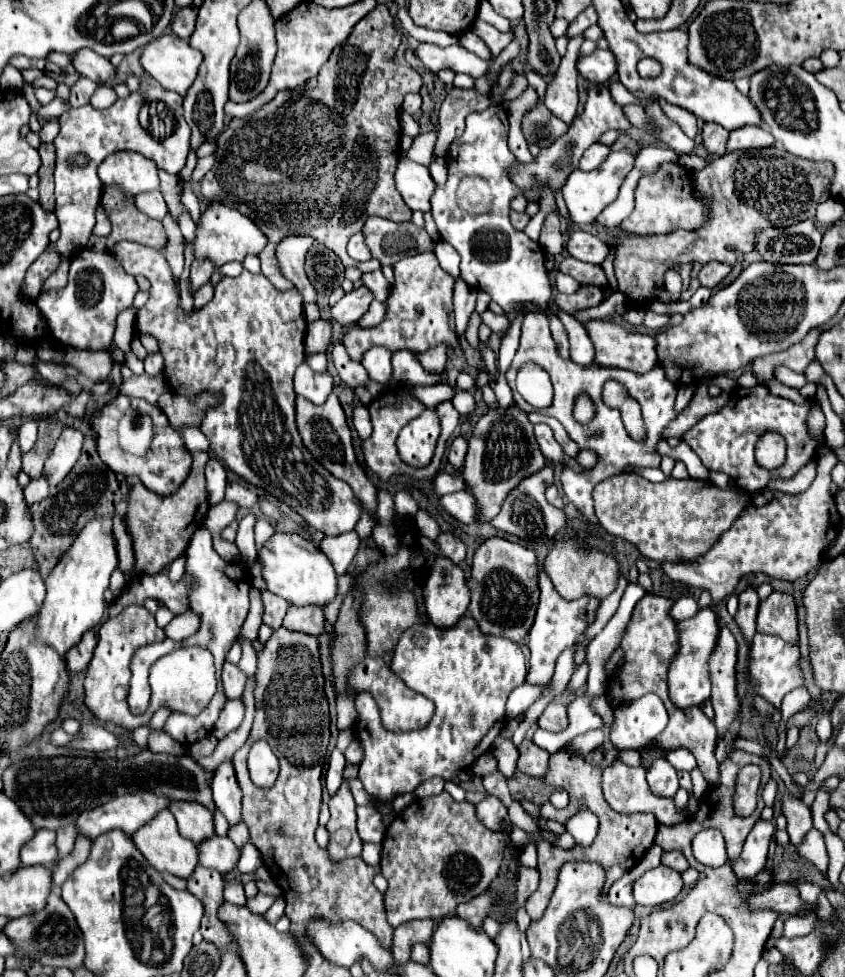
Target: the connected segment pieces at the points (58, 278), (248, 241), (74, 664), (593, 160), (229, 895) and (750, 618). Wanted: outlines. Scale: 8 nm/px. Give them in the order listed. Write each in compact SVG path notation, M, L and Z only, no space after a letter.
M63 258L57 272L51 274L47 278L47 282L43 284L43 290L51 290L51 288L63 288L67 284L67 270L69 270L69 258Z
M209 204L207 210L201 214L197 234L195 234L195 240L191 242L191 248L193 248L195 260L213 260L213 264L221 268L223 264L233 262L233 260L243 262L247 254L257 256L265 248L265 244L267 244L267 238L247 216L243 216L241 212L225 204Z
M87 630L81 638L81 642L69 650L69 656L67 656L67 666L73 674L77 672L83 672L87 668L87 664L91 662L93 658L93 650L97 646L97 638L95 638L95 632L93 630Z
M591 144L589 150L585 150L583 158L581 158L581 164L579 164L579 170L583 172L589 172L589 170L595 170L609 154L609 146L603 146L603 144Z
M235 880L233 884L227 884L223 896L225 896L227 902L231 902L231 904L235 904L235 906L245 906L245 902L247 902L241 880Z
M747 588L739 594L739 610L735 614L737 624L741 626L745 638L751 642L753 634L755 634L755 616L757 616L757 608L759 608L759 596L755 588Z

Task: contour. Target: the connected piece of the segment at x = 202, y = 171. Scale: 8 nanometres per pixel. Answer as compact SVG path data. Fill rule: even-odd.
M211 154L211 156L205 156L205 158L199 158L199 160L197 160L197 168L195 168L193 176L191 176L191 182L199 182L199 180L211 170L213 162L215 162L215 156L213 156L213 154Z

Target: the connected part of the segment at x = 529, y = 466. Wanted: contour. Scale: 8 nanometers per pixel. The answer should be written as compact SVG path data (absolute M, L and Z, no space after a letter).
M519 406L493 408L479 418L469 438L469 450L463 464L463 478L469 484L469 492L475 494L479 502L479 518L491 520L497 516L505 496L517 488L525 476L539 472L547 464L547 458L541 454L541 448L535 440L533 424Z

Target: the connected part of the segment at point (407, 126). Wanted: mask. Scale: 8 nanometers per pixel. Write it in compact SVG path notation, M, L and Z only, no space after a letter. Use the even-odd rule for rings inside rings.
M402 111L399 118L401 122L401 131L403 134L414 137L419 135L419 125L413 116L405 111Z

